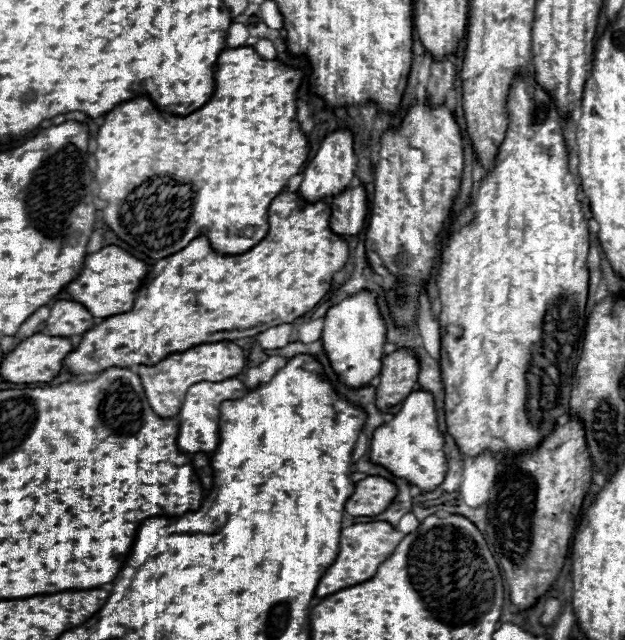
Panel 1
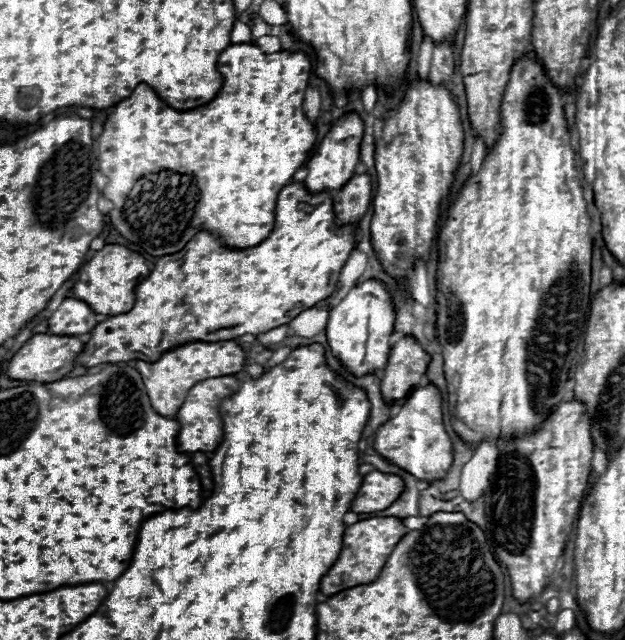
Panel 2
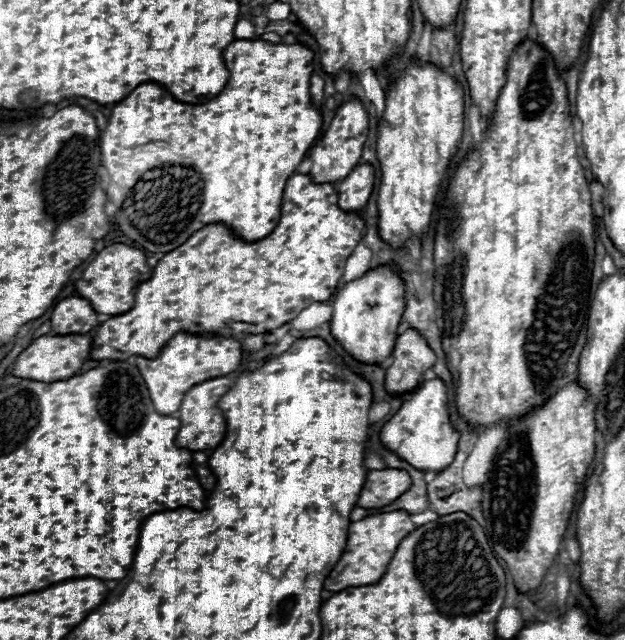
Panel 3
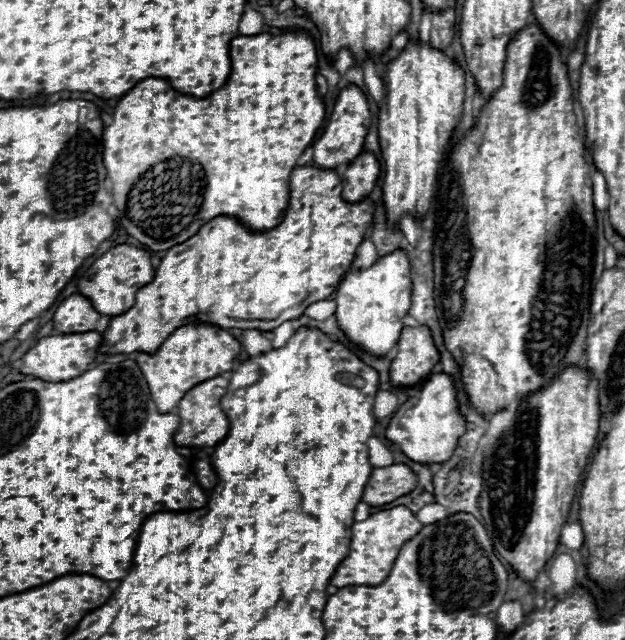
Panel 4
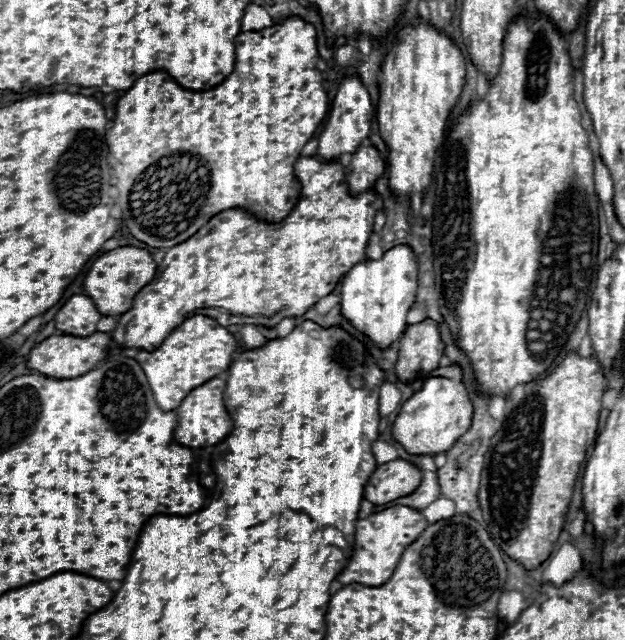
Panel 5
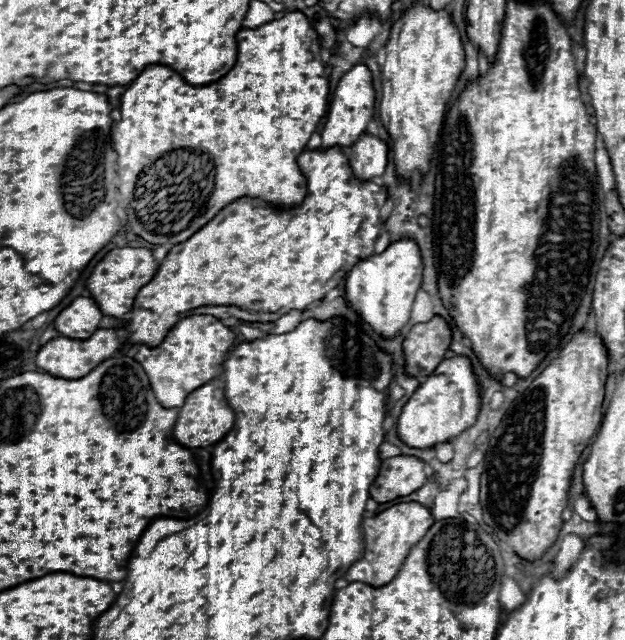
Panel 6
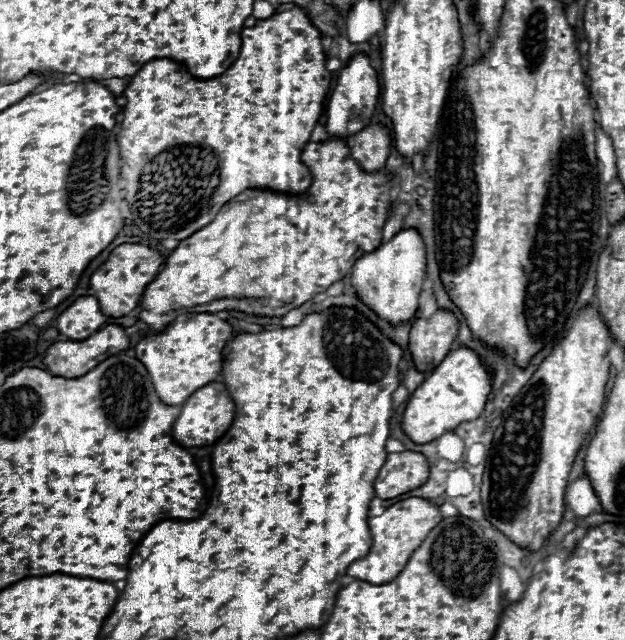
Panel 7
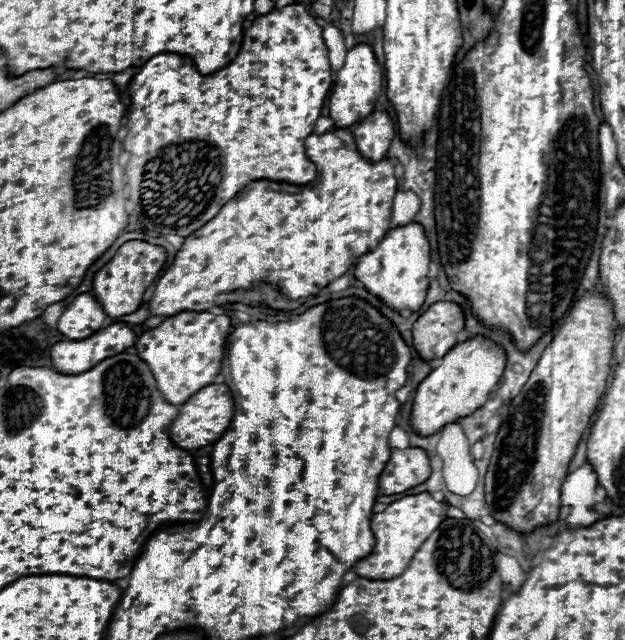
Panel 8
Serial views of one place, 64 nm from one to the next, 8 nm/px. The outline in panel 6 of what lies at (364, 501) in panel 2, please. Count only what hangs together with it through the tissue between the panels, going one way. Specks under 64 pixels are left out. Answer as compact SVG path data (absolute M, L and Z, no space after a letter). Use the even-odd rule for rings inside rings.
M394 456L386 458L380 472L370 486L370 496L384 504L398 496L412 494L422 484L426 484L426 464L416 456Z

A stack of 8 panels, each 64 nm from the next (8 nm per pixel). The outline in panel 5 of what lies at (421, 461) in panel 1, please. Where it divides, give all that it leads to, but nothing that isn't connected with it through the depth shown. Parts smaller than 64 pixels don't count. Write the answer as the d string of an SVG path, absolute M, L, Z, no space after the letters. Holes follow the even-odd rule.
M450 364L446 368L436 368L432 370L432 374L436 376L430 376L424 380L422 388L412 396L408 398L408 402L402 404L400 408L400 414L398 418L394 420L394 426L392 426L392 436L394 440L398 440L406 452L410 454L438 454L438 452L446 452L452 448L452 444L470 428L472 424L472 414L474 414L474 406L472 406L472 400L470 400L470 394L468 394L468 388L462 380L462 368L456 366L456 364Z

